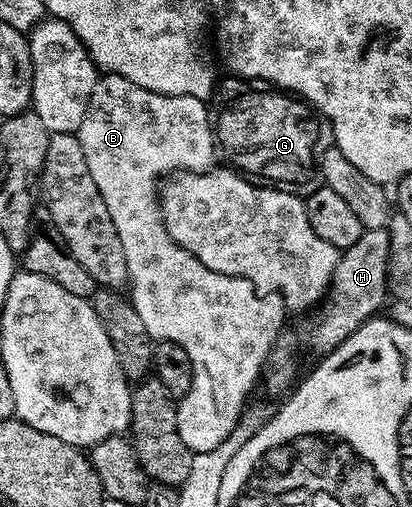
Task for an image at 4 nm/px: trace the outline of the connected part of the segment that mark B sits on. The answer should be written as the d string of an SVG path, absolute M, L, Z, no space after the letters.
M105 74L98 77L85 109L83 124L75 132L79 144L83 144L83 160L87 160L87 168L91 172L91 180L95 180L95 188L99 188L99 192L103 196L103 204L107 204L107 212L111 212L111 224L115 224L115 228L119 232L119 240L123 244L123 256L127 260L127 272L129 273L127 294L133 303L135 312L139 312L139 316L143 319L143 324L151 337L155 340L165 339L178 342L179 345L186 349L188 356L191 358L191 364L193 365L191 388L184 398L177 402L177 419L179 420L179 437L183 439L183 444L187 444L187 448L192 450L194 454L211 452L211 448L219 448L219 444L223 444L223 440L227 440L227 436L231 436L231 432L237 426L237 421L239 421L247 409L245 401L248 400L249 393L253 390L253 385L256 382L258 385L259 379L263 374L265 361L268 360L271 348L277 342L277 335L282 333L284 326L281 325L284 324L285 317L287 317L285 301L279 295L272 292L261 293L257 287L252 286L252 284L242 278L223 276L219 272L211 272L211 268L207 268L207 264L195 260L195 256L191 256L191 252L187 252L178 242L171 240L164 222L161 221L159 194L155 186L153 190L153 181L156 180L157 174L161 174L160 176L172 176L178 172L200 172L210 169L214 165L215 126L211 121L210 107L208 110L205 105L206 103L199 98L151 92L147 88L143 88L139 84L135 84L118 74Z

